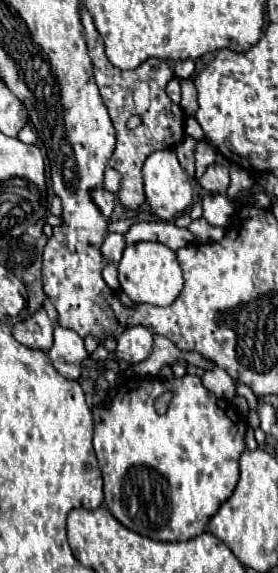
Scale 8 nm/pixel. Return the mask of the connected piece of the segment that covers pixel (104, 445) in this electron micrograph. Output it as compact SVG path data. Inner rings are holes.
M198 376L182 378L130 378L112 398L92 410L94 414L94 450L104 478L104 502L114 518L126 528L152 540L184 542L206 530L220 504L228 500L238 484L238 460L246 450L246 424L228 402L218 400L202 386ZM172 390L174 396L164 414L154 410L160 394Z

